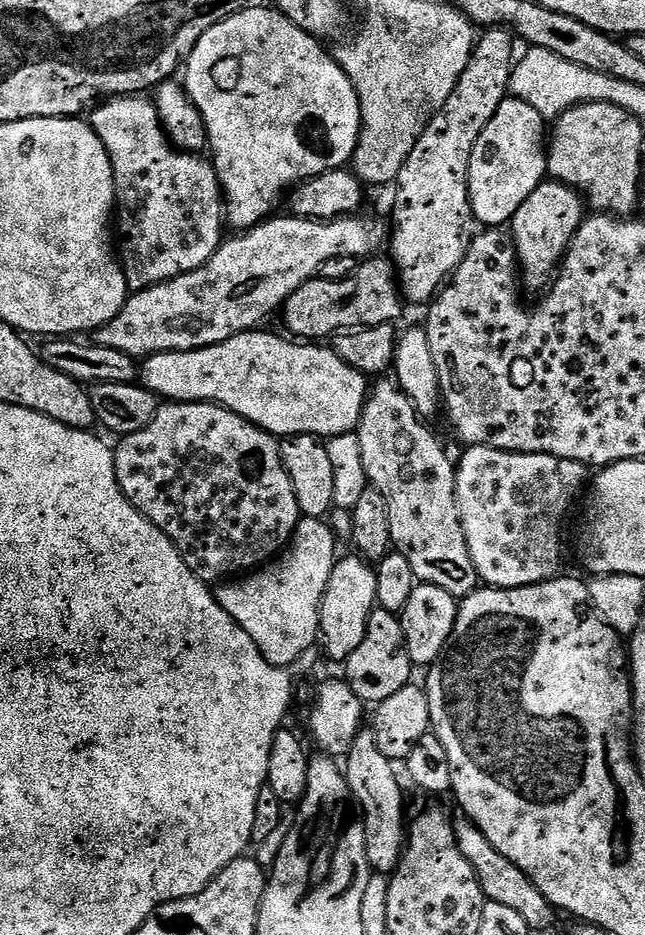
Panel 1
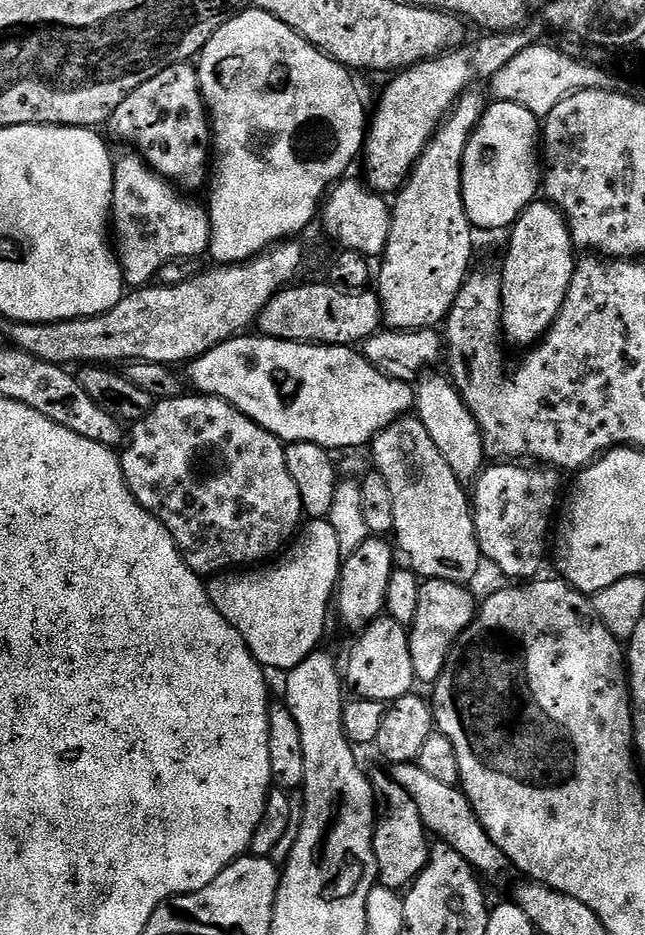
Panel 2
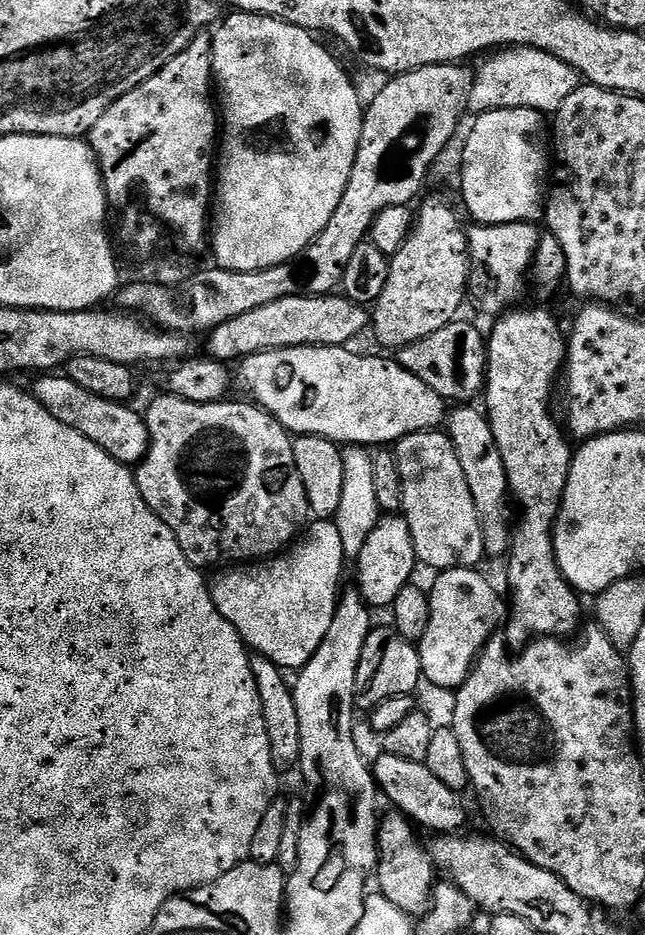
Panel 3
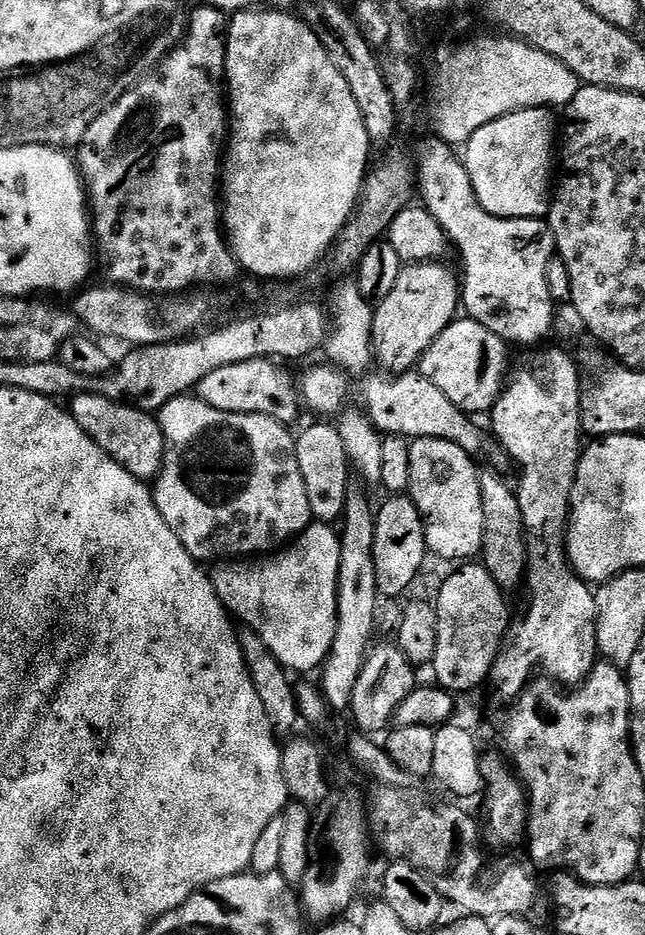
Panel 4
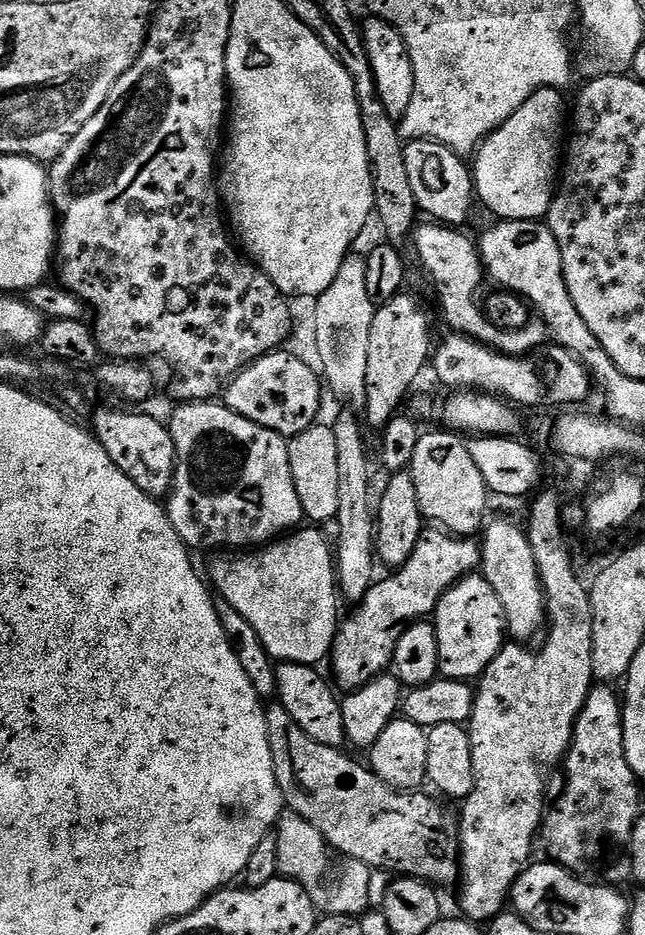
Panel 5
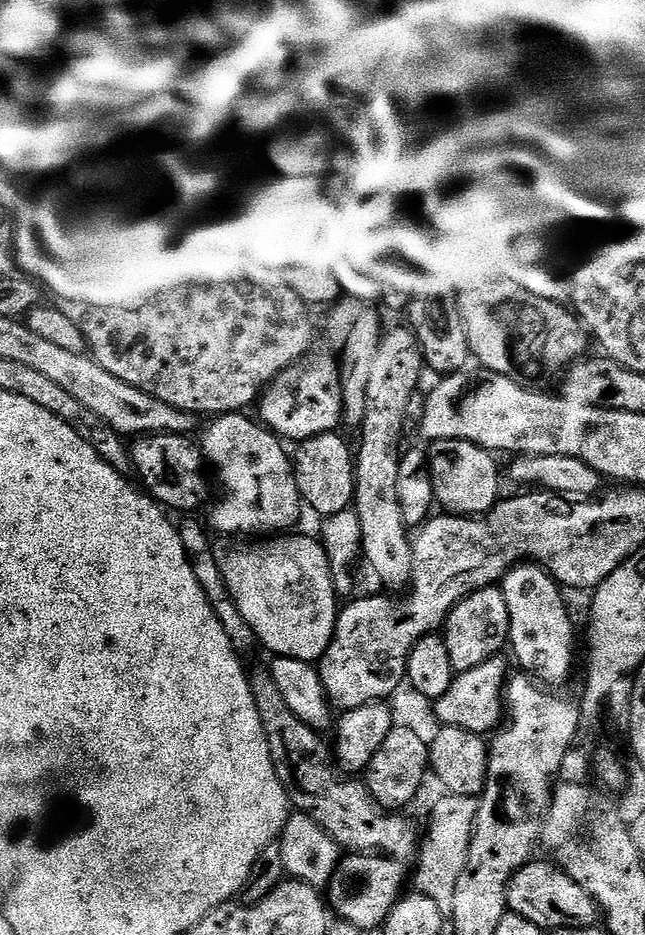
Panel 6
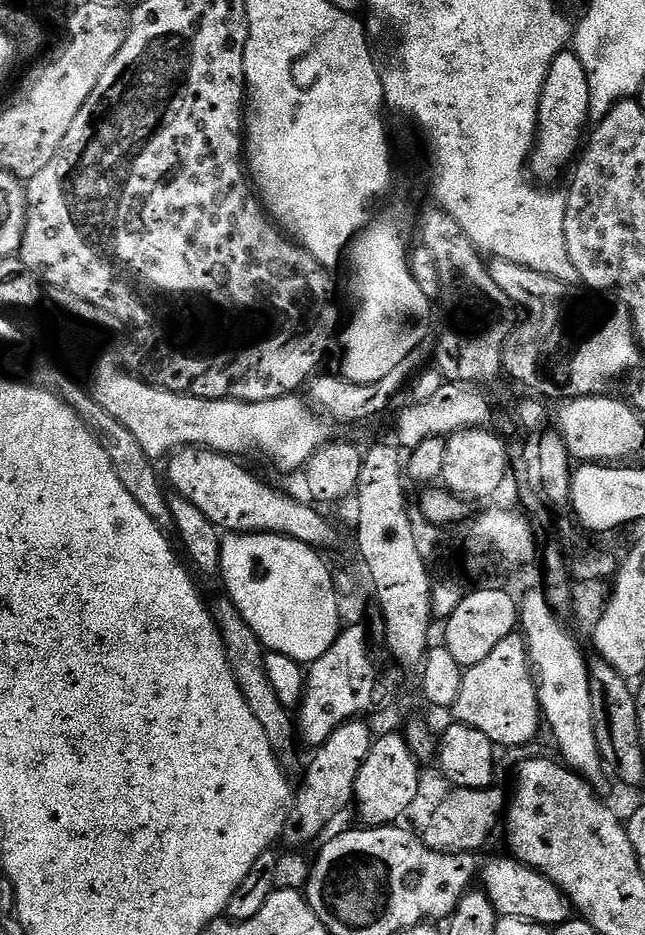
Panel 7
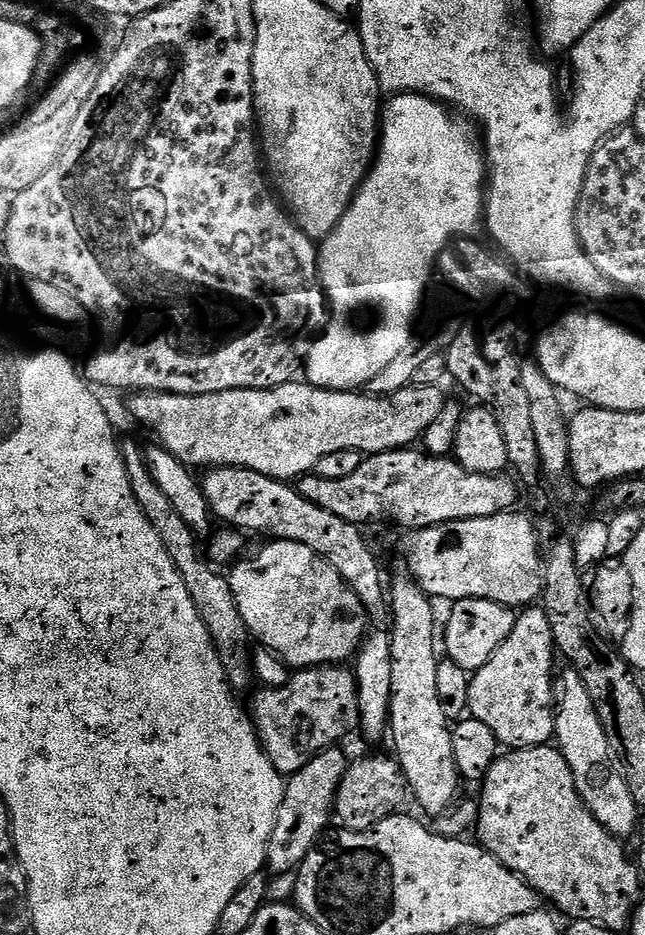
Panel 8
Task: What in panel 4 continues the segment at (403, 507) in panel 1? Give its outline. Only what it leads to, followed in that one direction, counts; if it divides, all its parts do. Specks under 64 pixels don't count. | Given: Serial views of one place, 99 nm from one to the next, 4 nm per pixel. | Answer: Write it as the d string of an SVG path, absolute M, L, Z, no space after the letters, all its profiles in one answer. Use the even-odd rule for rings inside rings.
M422 438L413 440L410 443L410 486L407 495L411 496L414 506L418 506L420 516L424 519L424 533L428 543L429 553L434 557L441 556L444 560L456 560L455 562L468 562L473 558L479 557L484 551L484 515L482 514L482 492L480 490L480 473L481 469L476 468L477 461L468 455L462 446L454 442L446 442L442 438Z

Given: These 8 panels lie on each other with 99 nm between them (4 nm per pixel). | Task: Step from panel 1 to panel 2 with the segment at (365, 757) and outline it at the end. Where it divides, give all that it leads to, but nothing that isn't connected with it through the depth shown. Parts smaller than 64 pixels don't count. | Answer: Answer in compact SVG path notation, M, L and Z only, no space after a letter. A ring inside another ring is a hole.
M387 771L372 772L372 790L376 793L376 807L379 819L372 835L372 845L376 855L376 874L379 883L385 888L407 889L426 866L430 855L430 833L424 827L416 803L406 790Z

